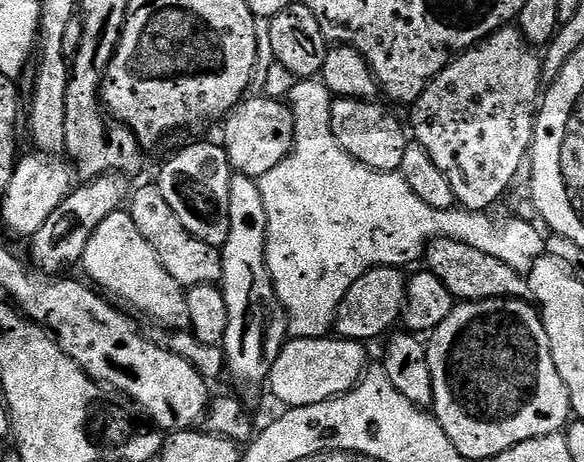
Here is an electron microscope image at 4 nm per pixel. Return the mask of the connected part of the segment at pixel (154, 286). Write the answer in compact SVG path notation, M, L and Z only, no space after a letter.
M118 210L99 222L99 228L91 234L91 242L87 242L87 250L83 250L80 267L85 268L88 279L102 293L118 296L122 305L130 304L135 311L154 316L159 323L166 324L166 329L189 328L186 289L167 274L163 262L159 262L159 254L155 254L155 246L139 234L139 226L135 226L128 211Z

